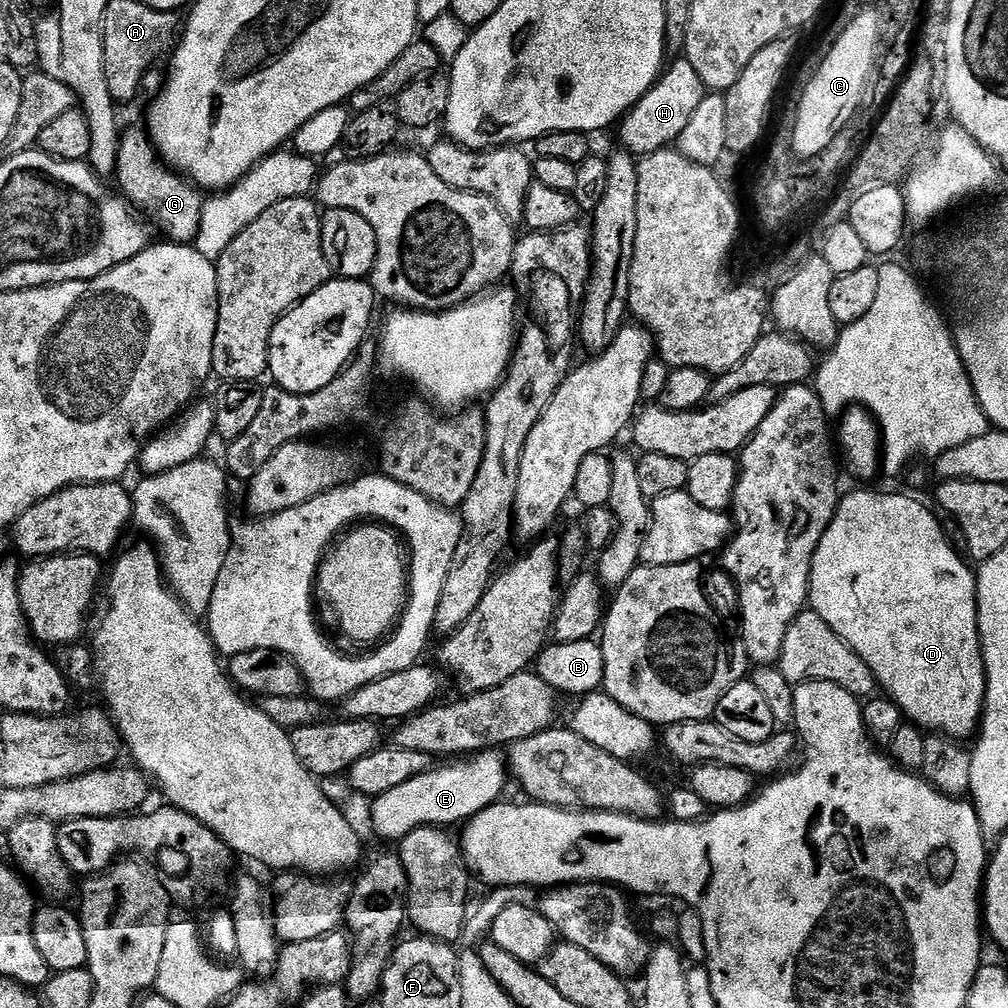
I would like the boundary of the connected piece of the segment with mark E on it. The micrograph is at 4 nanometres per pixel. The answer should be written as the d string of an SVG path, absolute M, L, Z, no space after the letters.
M496 750L477 752L445 763L448 764L445 768L433 767L394 790L386 790L386 794L371 801L373 830L384 840L398 842L415 828L463 825L505 795L506 760L498 753Z

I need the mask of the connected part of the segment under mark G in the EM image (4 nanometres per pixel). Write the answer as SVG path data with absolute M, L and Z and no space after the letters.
M143 127L132 128L129 132L127 129L121 135L114 180L115 183L120 183L119 191L124 199L160 227L160 232L164 235L161 237L165 241L191 245L198 238L205 197L191 180L169 168L160 159L160 153L152 145L151 136Z

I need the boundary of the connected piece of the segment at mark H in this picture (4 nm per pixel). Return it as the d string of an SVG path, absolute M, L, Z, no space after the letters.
M687 58L676 60L667 67L655 86L619 121L623 151L631 152L633 157L643 158L654 154L659 148L675 145L706 95L702 78L698 78L698 70L690 66Z

